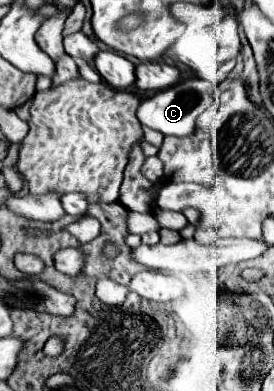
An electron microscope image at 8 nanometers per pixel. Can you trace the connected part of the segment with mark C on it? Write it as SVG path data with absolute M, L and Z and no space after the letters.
M190 78L184 82L174 84L162 92L156 92L152 98L146 98L138 108L138 120L152 130L170 136L186 136L196 130L196 118L214 104L214 86L204 78Z

